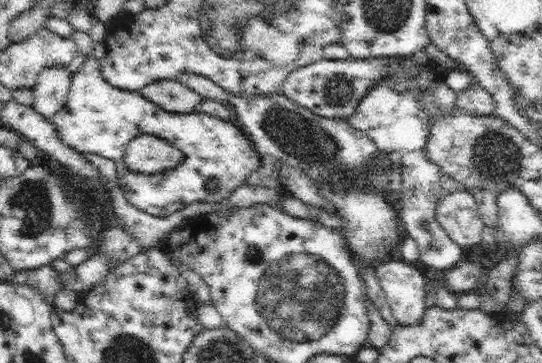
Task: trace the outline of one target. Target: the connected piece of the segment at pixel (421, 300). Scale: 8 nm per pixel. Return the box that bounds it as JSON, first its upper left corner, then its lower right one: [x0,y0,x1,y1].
[376,254,427,325]

